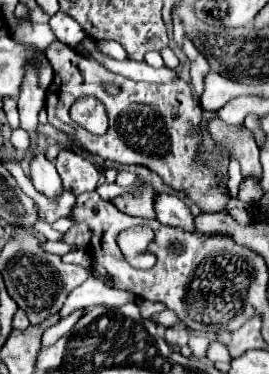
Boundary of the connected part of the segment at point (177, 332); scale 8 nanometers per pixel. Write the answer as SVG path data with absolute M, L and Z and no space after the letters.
M166 328L166 334L164 334L166 342L174 348L182 348L186 342L188 342L188 330L186 328Z

